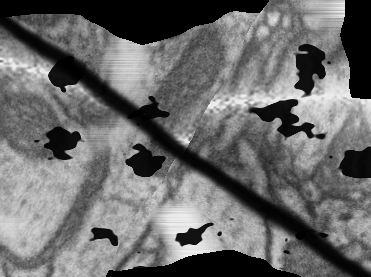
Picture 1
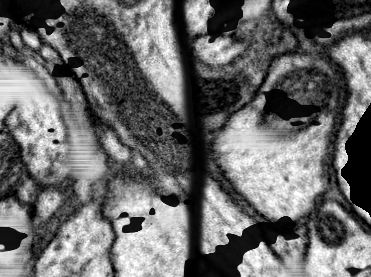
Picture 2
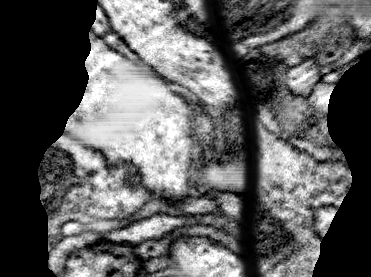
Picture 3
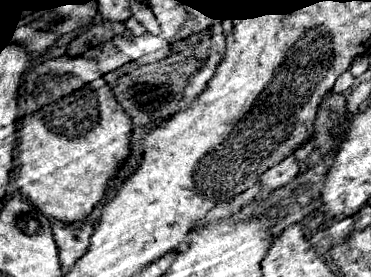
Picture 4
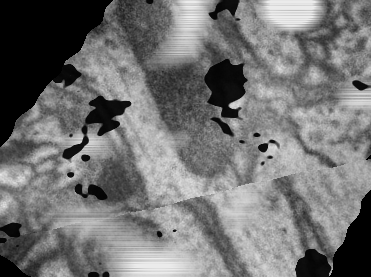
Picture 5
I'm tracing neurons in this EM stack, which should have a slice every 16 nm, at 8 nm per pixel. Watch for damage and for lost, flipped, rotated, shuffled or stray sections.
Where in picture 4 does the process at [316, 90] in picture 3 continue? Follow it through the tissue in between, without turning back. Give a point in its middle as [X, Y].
[170, 15]

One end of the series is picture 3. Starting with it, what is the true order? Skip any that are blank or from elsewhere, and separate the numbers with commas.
3, 1, 2, 5, 4

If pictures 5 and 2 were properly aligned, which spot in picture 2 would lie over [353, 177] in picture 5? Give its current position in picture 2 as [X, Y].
[144, 263]

